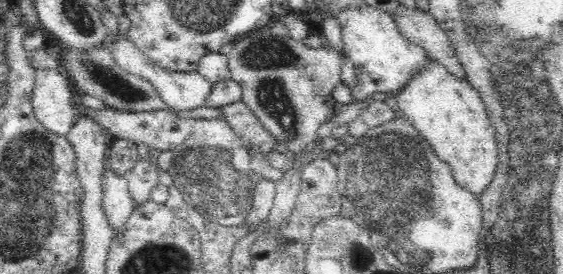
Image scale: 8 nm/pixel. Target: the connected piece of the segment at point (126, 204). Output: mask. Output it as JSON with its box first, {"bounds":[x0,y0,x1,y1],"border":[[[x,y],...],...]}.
{"bounds":[102,165,134,237],"border":[[[106,165],[102,178],[102,207],[114,237],[125,229],[134,207],[126,179],[108,167]]]}

